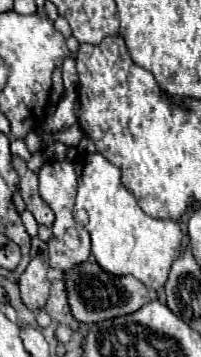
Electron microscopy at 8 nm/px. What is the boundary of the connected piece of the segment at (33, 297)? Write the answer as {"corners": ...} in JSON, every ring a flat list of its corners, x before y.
{"corners":[[36,236,36,238,32,238,30,264,18,280,20,298,22,298,24,306,30,310,40,310,48,300,48,290,50,290,50,282,46,278,48,268,50,268,50,260,48,260,46,242,42,242]]}

